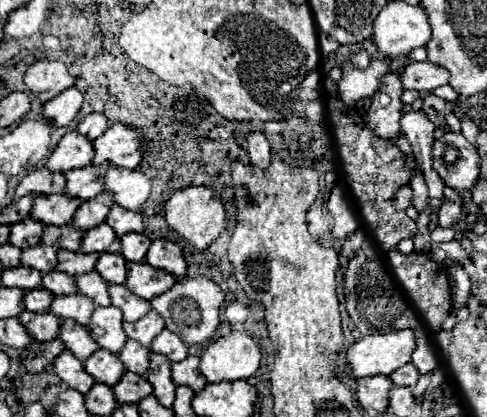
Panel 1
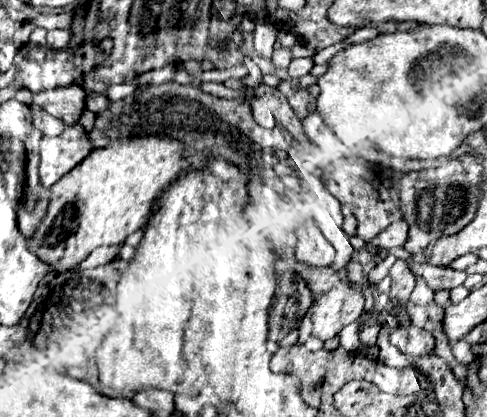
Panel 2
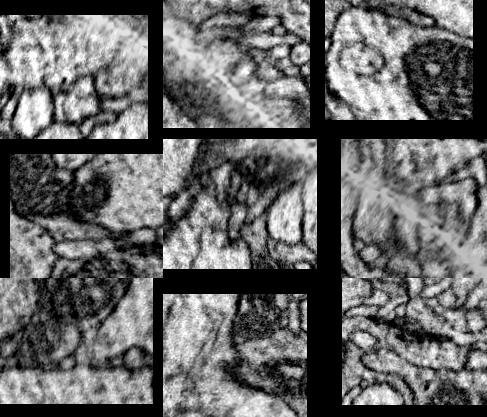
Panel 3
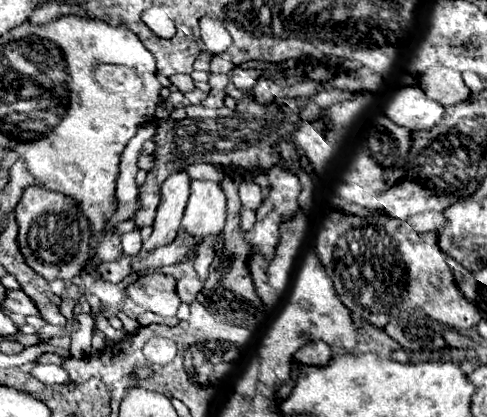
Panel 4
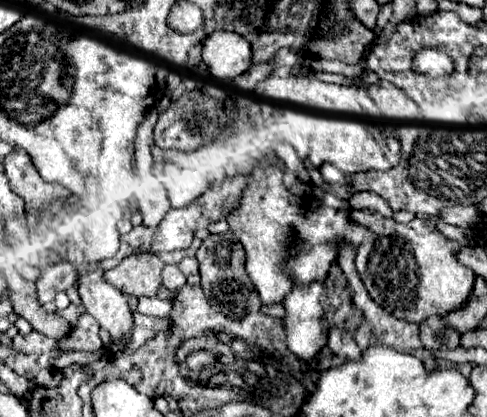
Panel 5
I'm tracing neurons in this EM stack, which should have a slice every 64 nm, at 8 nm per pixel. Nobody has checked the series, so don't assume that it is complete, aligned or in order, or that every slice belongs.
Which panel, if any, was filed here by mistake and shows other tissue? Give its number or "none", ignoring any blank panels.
1

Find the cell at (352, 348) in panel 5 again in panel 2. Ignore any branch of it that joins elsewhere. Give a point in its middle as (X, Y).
(158, 402)

